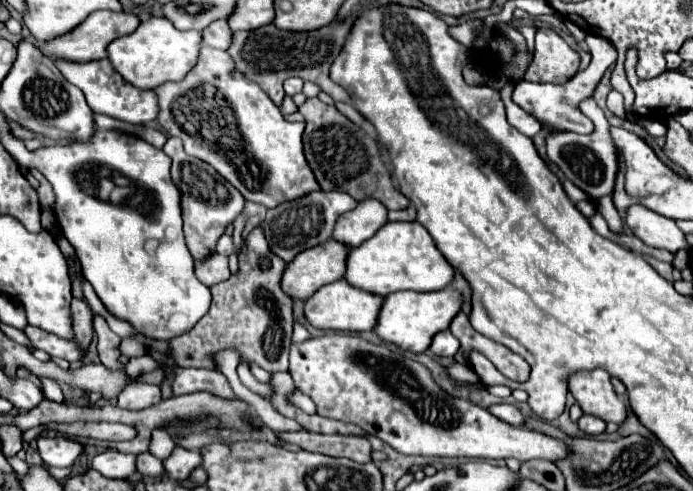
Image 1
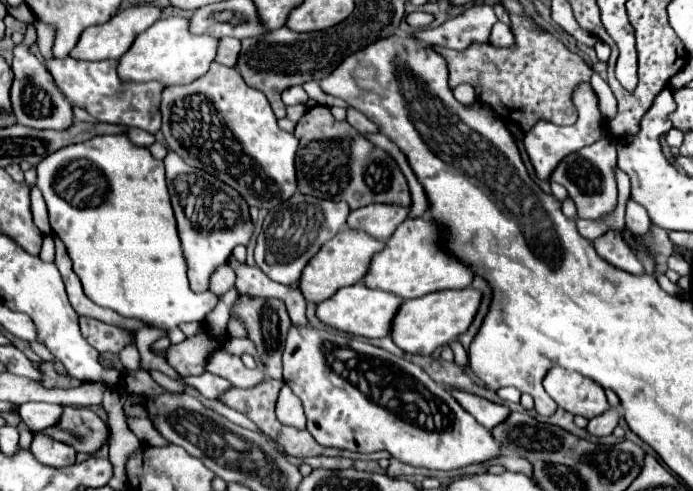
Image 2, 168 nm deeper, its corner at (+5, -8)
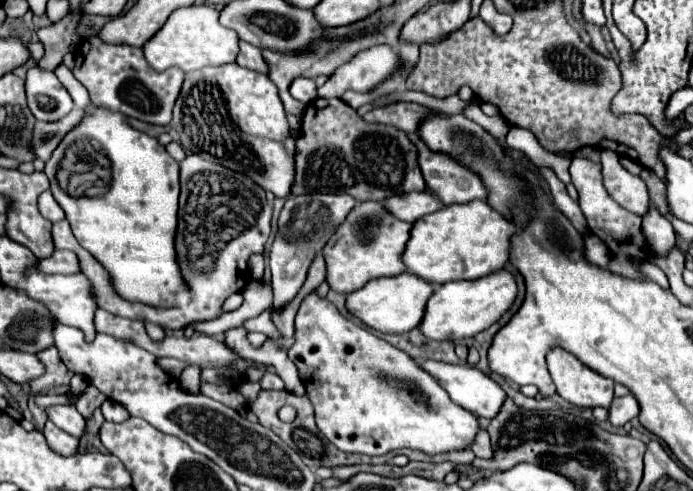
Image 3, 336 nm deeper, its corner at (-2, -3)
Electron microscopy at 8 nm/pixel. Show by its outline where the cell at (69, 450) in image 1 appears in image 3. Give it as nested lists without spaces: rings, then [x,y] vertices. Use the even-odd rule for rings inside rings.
[[[47,420],[45,428],[43,428],[43,434],[45,434],[45,440],[49,444],[49,448],[55,452],[55,454],[61,454],[61,456],[75,456],[77,454],[77,448],[79,448],[79,440],[67,432],[63,432],[61,428],[57,428],[53,422]]]

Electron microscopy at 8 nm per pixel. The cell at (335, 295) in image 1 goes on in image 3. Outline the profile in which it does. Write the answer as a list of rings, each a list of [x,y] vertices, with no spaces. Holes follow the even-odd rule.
[[[407,272],[391,278],[375,278],[367,282],[363,288],[347,294],[345,306],[347,310],[357,316],[363,324],[367,324],[373,330],[387,332],[387,334],[403,334],[411,328],[415,328],[425,312],[425,304],[433,292],[433,286],[425,280],[411,276]]]

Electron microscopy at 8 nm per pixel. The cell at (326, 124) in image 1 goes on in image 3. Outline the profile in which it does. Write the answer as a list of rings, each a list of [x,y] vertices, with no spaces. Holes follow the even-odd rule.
[[[317,98],[305,108],[301,120],[301,136],[297,140],[295,172],[297,180],[291,188],[293,194],[345,192],[357,202],[381,202],[393,194],[425,190],[425,182],[417,164],[417,150],[407,140],[405,132],[385,124],[367,124],[349,104],[337,98]],[[345,162],[347,170],[351,170],[353,184],[345,184]]]

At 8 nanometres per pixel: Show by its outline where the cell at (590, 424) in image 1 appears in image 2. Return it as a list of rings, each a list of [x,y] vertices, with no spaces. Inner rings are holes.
[[[610,407],[606,413],[602,413],[602,415],[594,417],[594,419],[590,419],[590,423],[588,423],[588,433],[596,435],[596,437],[612,435],[614,427],[618,425],[618,421],[620,421],[620,413],[618,413],[618,409]]]

